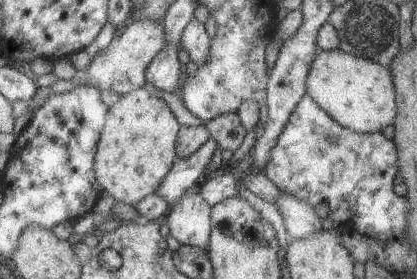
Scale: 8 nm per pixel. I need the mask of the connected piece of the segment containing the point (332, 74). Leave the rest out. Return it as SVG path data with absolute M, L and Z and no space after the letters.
M319 49L308 69L305 94L341 127L357 133L373 133L395 119L395 90L390 70L368 59L350 56L340 49Z

